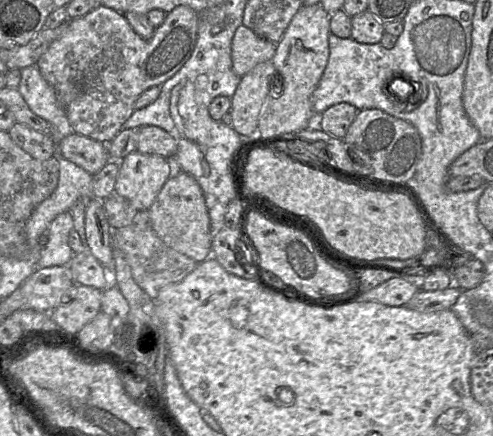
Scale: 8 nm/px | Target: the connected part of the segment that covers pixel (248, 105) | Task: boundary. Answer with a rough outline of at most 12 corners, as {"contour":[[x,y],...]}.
{"contour":[[272,60],[241,78],[231,98],[232,128],[250,136],[276,74]]}

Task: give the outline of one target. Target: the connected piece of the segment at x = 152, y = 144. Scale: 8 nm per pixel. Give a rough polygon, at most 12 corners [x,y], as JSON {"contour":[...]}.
{"contour":[[158,126],[138,128],[136,151],[172,159],[177,142]]}

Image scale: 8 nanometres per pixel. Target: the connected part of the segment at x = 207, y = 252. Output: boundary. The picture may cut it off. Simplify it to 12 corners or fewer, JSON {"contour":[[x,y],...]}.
{"contour":[[175,169],[148,211],[168,247],[211,256],[202,189]]}

